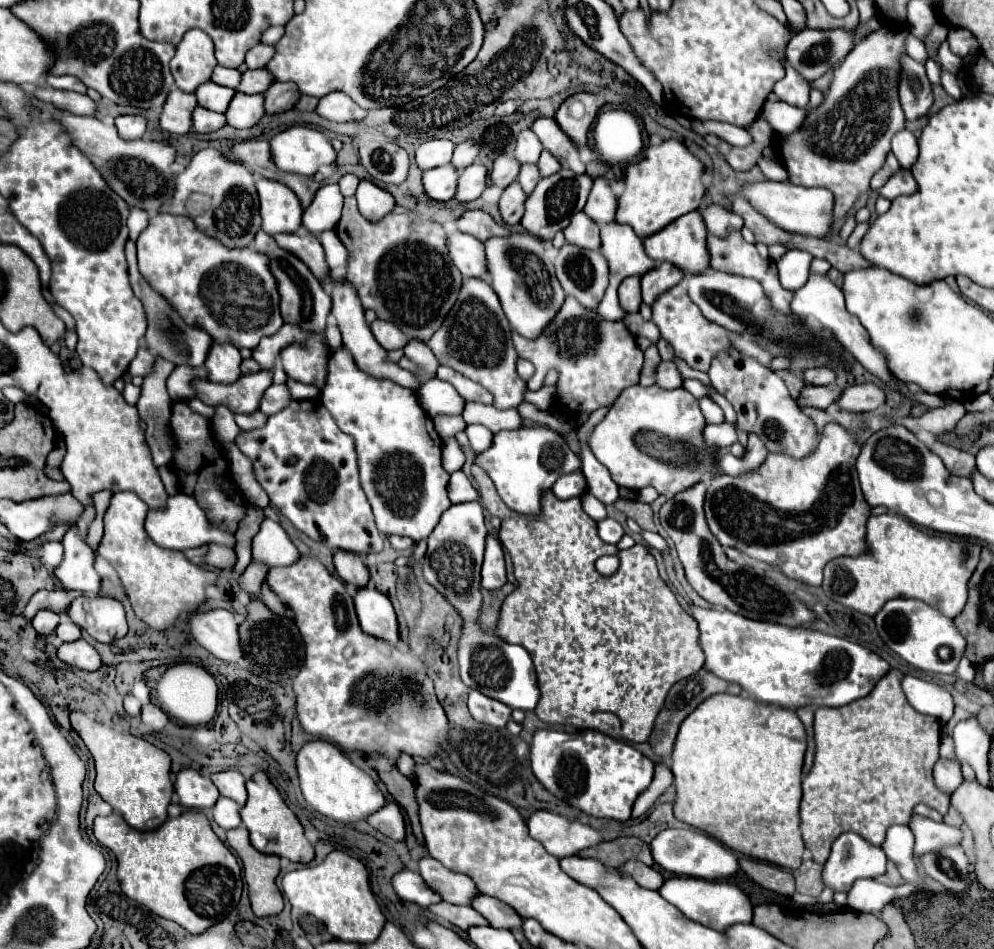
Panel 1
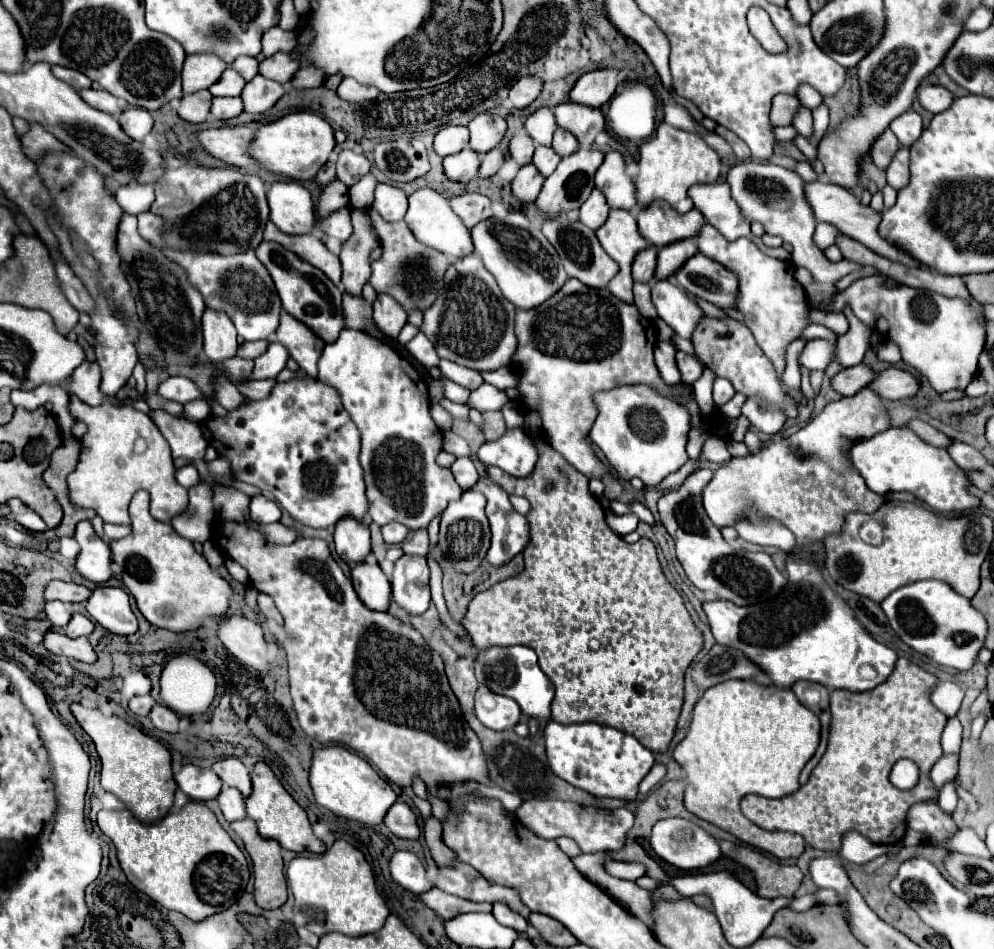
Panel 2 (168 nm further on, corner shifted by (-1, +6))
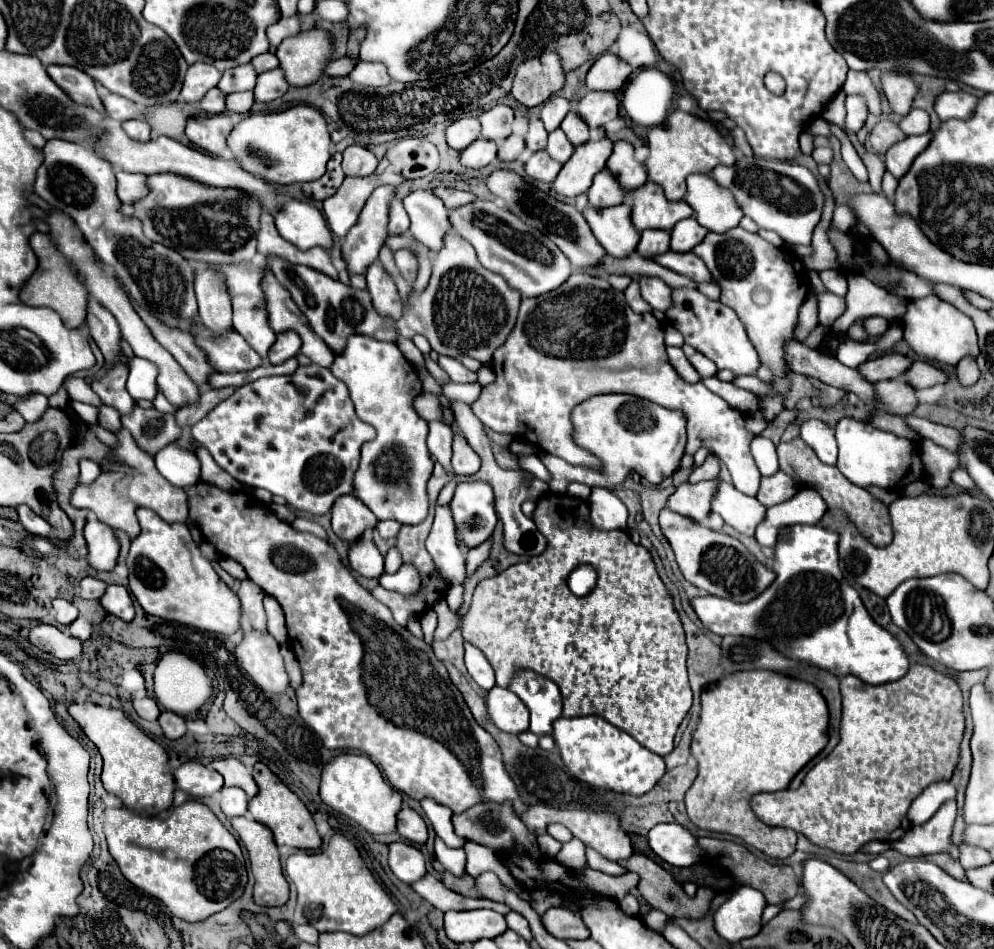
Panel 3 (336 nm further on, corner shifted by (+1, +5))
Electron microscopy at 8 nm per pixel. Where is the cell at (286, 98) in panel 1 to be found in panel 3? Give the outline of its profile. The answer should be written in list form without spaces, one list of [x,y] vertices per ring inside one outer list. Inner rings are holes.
[[[343,57],[343,59],[331,61],[331,63],[325,67],[323,73],[325,73],[327,77],[345,77],[353,67],[355,67],[355,63],[353,63],[349,57]]]

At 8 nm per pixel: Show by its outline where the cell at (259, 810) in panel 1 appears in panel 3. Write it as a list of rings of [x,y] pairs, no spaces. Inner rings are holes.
[[[255,763],[253,779],[259,787],[259,793],[249,801],[249,813],[257,823],[263,823],[265,827],[271,829],[275,843],[295,847],[295,849],[319,849],[321,837],[315,829],[311,813],[299,801],[299,797],[285,783],[281,783],[281,779],[265,763]]]

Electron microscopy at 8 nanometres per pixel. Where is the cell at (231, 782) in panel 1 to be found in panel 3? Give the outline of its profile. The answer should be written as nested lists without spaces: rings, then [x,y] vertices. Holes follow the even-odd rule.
[[[237,757],[217,759],[211,763],[211,767],[223,775],[225,787],[241,787],[249,799],[257,795],[257,785],[251,777],[251,771]]]

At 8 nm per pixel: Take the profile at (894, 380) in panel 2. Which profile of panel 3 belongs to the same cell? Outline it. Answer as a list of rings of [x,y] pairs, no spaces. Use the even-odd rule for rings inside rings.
[[[915,361],[905,373],[903,373],[905,383],[909,383],[913,389],[925,389],[925,387],[933,387],[939,383],[947,381],[947,375],[943,371],[939,371],[937,367],[925,363],[925,361]]]

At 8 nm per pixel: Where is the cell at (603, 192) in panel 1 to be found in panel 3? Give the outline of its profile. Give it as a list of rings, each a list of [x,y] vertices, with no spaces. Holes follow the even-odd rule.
[[[617,141],[611,157],[607,159],[607,169],[617,177],[617,183],[631,193],[647,183],[643,163],[637,163],[633,157],[633,145],[627,141]]]

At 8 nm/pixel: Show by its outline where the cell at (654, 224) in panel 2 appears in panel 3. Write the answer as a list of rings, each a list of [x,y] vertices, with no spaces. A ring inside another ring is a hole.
[[[645,183],[633,195],[633,225],[637,231],[663,229],[671,231],[677,221],[693,215],[693,209],[685,201],[671,203],[665,199],[661,187],[655,183]]]

